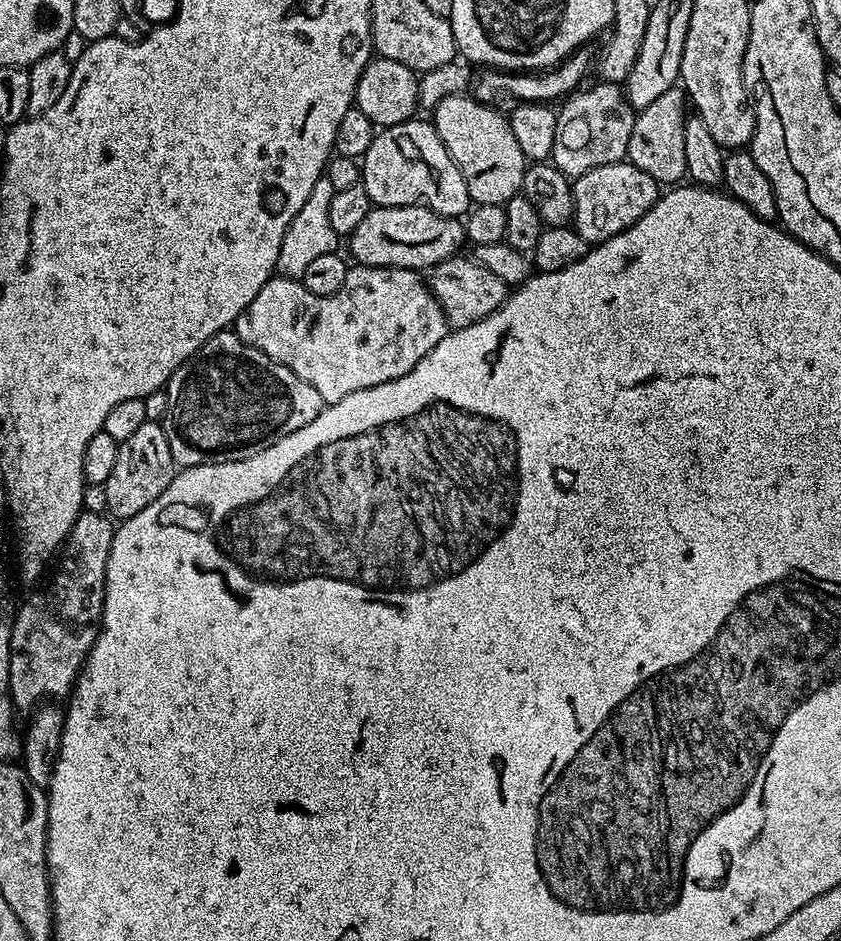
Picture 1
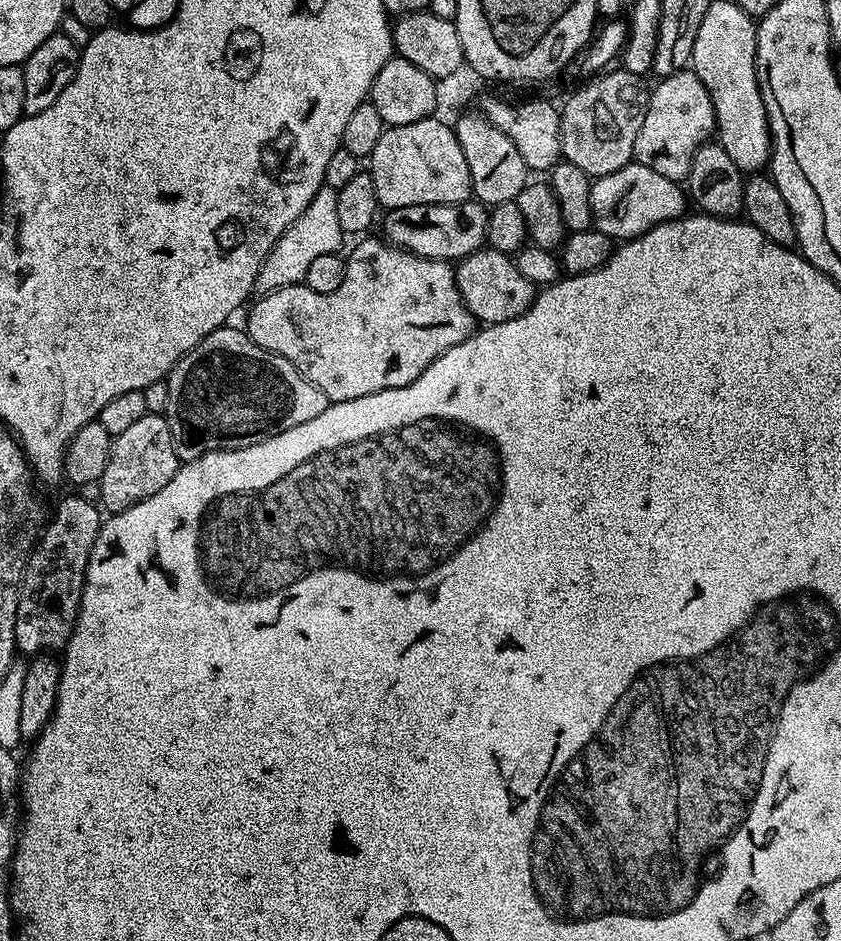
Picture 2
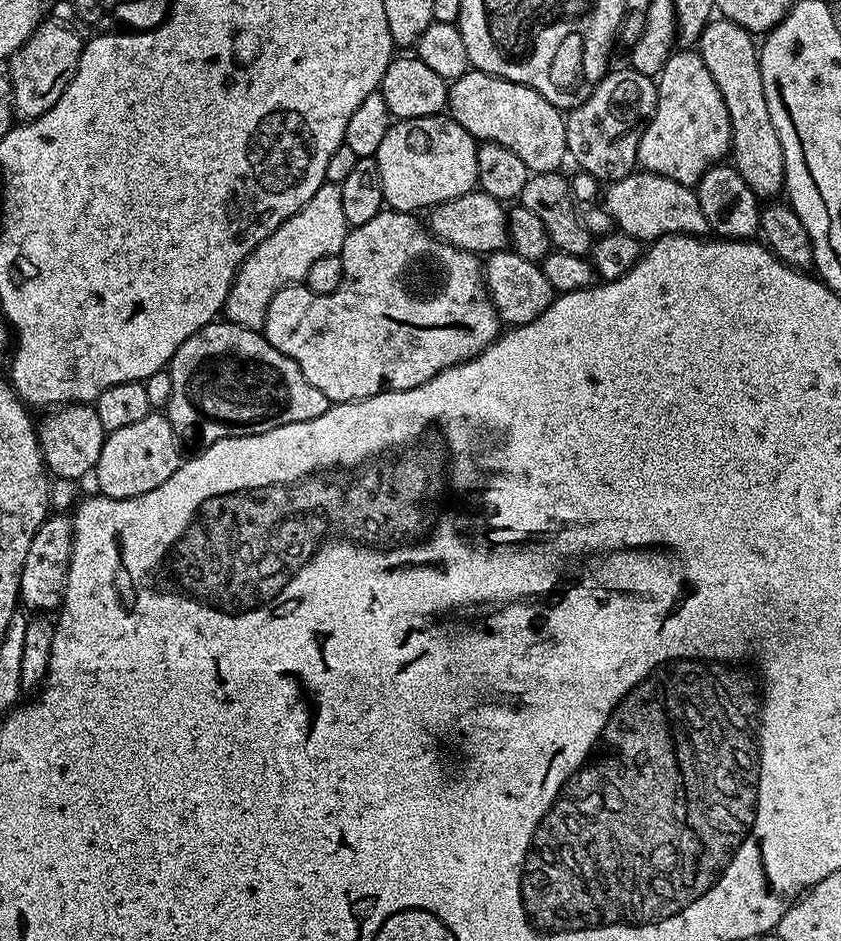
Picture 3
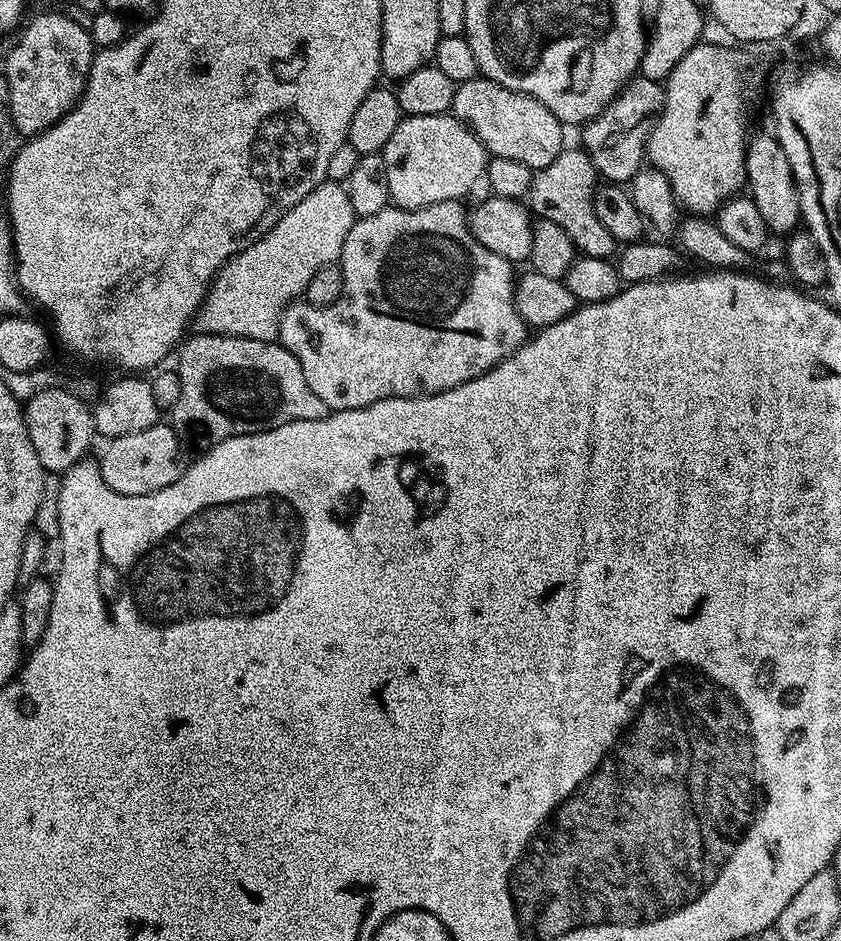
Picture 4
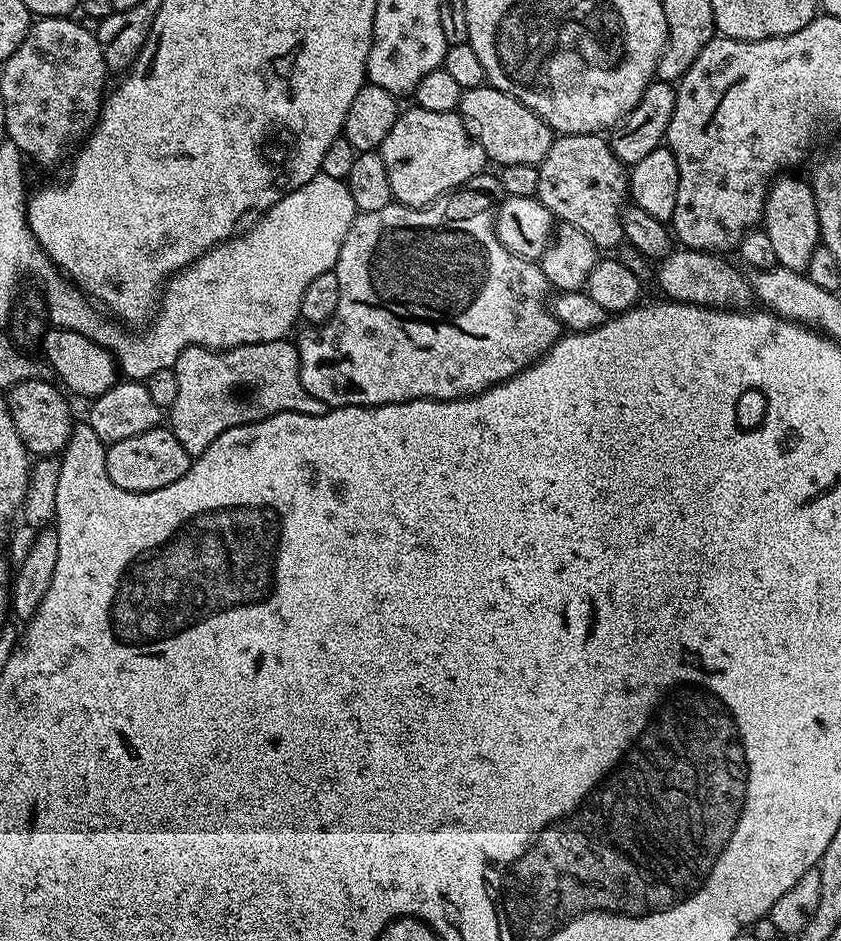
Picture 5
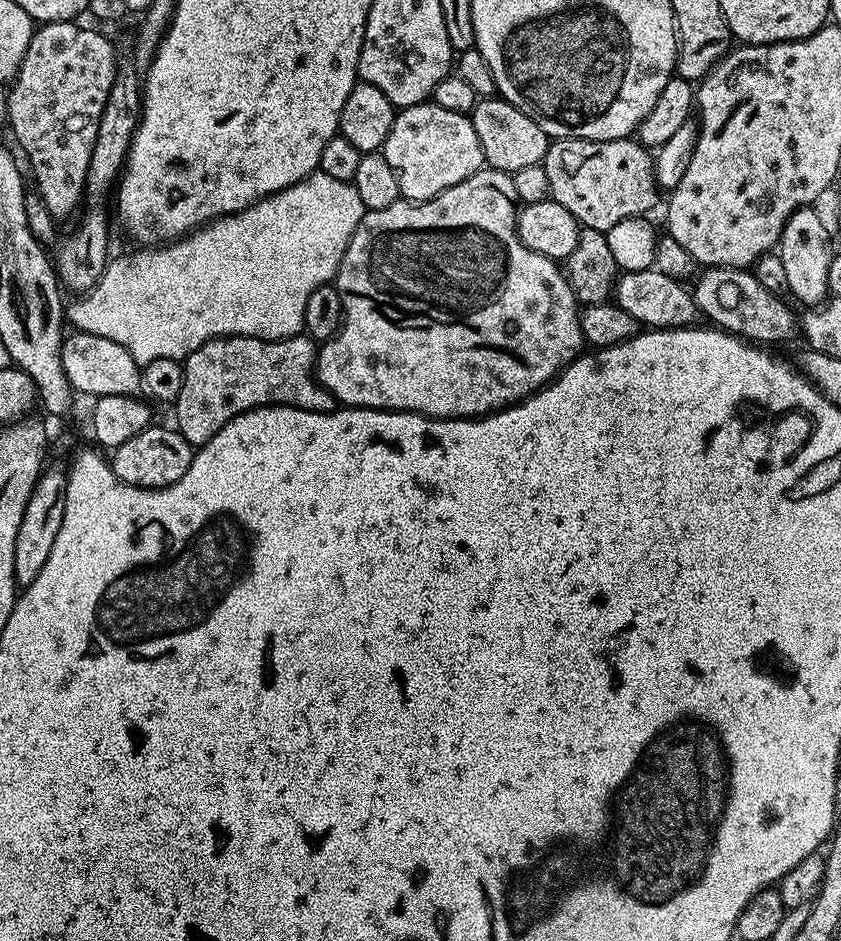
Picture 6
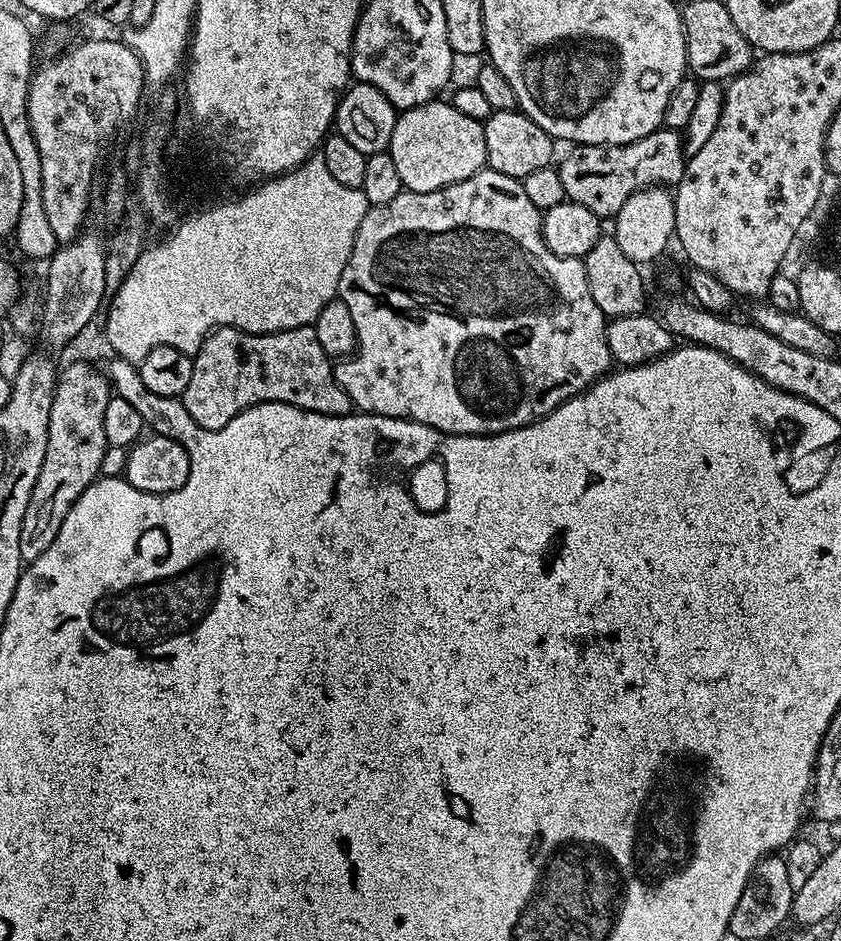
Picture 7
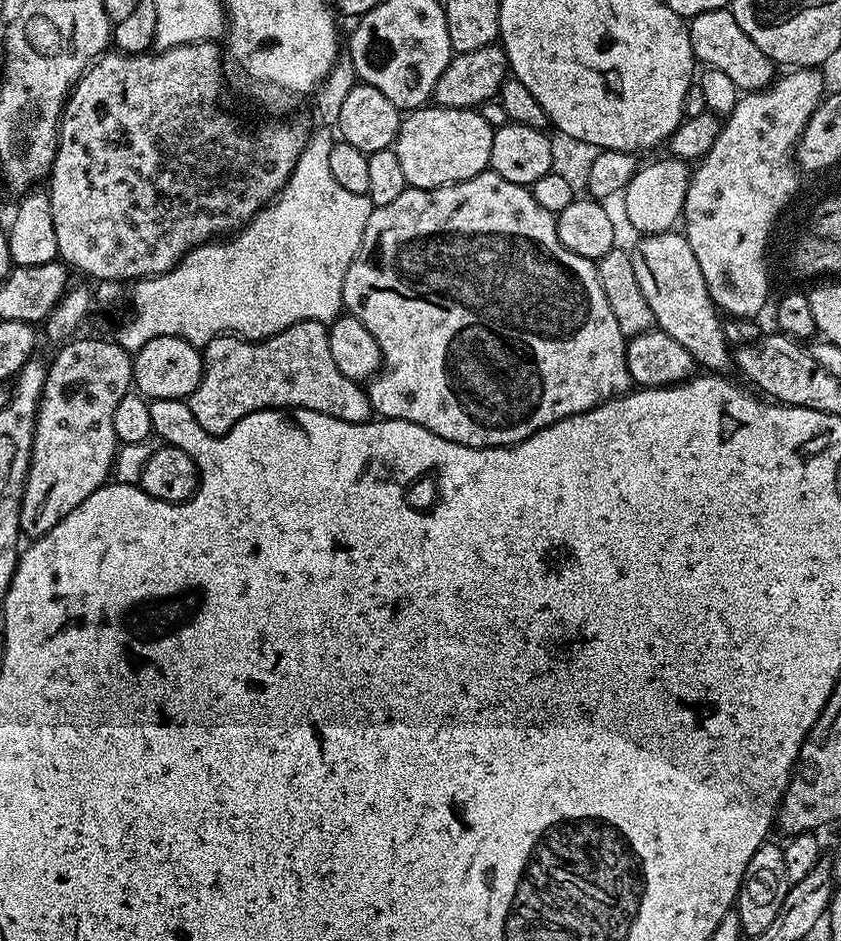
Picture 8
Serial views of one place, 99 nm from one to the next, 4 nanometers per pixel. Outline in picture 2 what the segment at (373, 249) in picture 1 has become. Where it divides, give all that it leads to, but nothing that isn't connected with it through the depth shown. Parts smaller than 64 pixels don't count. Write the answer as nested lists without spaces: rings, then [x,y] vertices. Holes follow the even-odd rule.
[[[472,198],[461,204],[419,204],[394,208],[385,215],[388,217],[384,220],[382,236],[393,248],[404,248],[422,258],[459,262],[485,247],[488,213],[485,205]]]

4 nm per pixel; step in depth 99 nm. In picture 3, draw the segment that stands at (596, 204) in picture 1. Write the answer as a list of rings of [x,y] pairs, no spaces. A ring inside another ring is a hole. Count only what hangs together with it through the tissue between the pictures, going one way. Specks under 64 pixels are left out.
[[[640,170],[637,173],[637,176],[624,176],[621,180],[614,181],[608,189],[605,187],[602,192],[603,208],[608,212],[613,225],[619,231],[641,242],[651,242],[663,236],[698,236],[704,238],[709,235],[710,229],[703,216],[702,206],[699,205],[699,198],[689,185],[679,184],[674,182],[674,178],[666,178],[653,172]]]

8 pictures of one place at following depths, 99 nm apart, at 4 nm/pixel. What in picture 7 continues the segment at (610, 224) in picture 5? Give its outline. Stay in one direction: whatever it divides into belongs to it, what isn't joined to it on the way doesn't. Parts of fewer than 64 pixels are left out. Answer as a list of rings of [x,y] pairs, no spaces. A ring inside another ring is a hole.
[[[663,126],[629,144],[581,144],[573,147],[564,160],[559,161],[564,195],[578,206],[586,206],[601,218],[615,217],[622,204],[636,191],[657,186],[679,184],[686,157],[684,137],[675,128]]]

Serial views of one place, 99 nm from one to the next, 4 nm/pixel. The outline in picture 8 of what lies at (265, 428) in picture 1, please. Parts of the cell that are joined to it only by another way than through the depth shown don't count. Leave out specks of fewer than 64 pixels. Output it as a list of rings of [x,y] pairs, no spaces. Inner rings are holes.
[[[303,320],[277,336],[255,342],[235,334],[216,336],[203,345],[202,355],[204,376],[186,402],[198,426],[215,436],[229,432],[246,414],[267,408],[305,408],[351,424],[373,419],[367,391],[338,370],[330,358],[327,327],[313,320]]]

